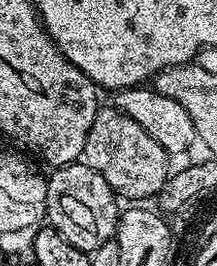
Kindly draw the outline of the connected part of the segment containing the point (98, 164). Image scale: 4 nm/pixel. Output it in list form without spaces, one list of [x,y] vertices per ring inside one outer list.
[[[101,106],[94,117],[94,125],[90,125],[90,133],[86,133],[86,145],[84,146],[83,162],[90,169],[102,173],[106,185],[115,191],[117,196],[124,195],[128,201],[151,200],[166,185],[170,174],[170,156],[168,152],[138,125],[138,121],[130,121],[115,106]]]

